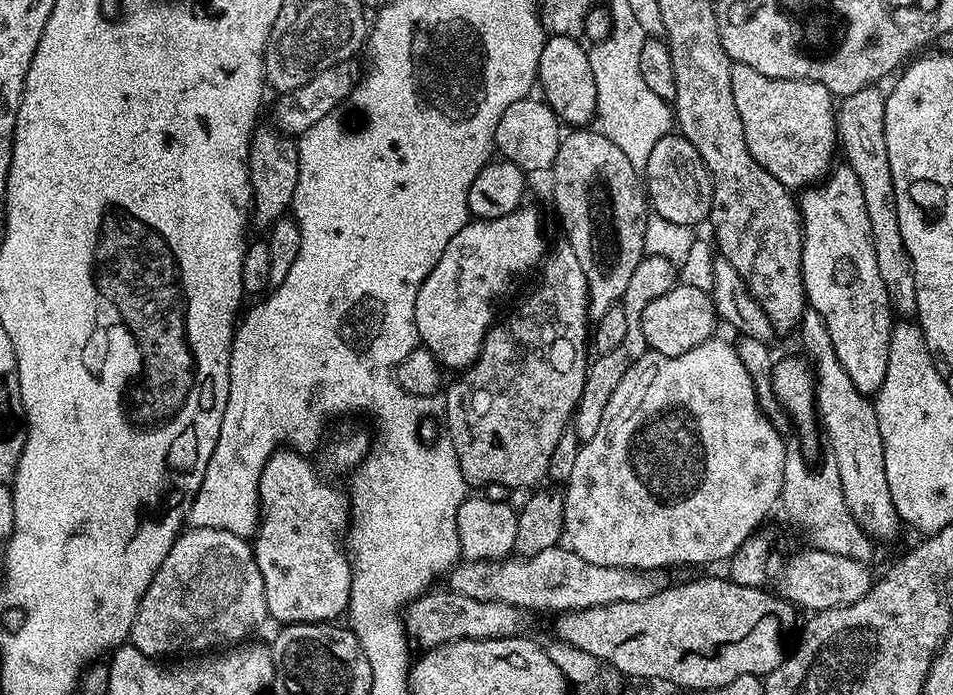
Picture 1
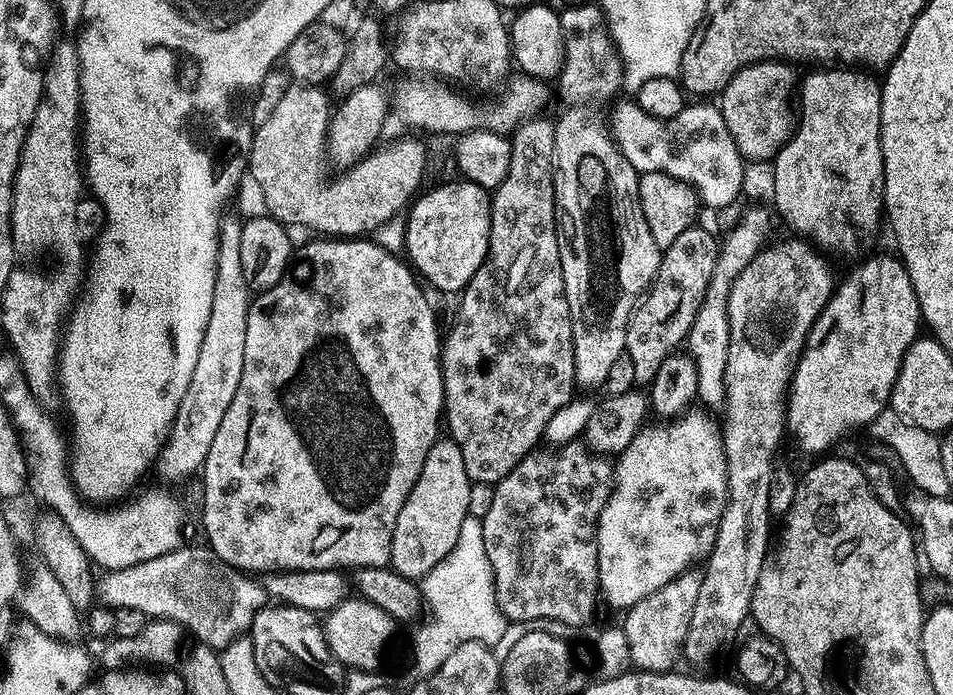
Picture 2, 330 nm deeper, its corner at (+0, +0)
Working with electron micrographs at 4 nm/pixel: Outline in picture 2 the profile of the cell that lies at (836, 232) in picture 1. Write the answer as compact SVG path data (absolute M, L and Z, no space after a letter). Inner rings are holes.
M820 66L798 88L798 123L791 140L774 157L770 168L775 211L793 228L793 233L823 249L848 248L860 228L882 224L884 211L884 163L880 145L881 81L856 66Z

